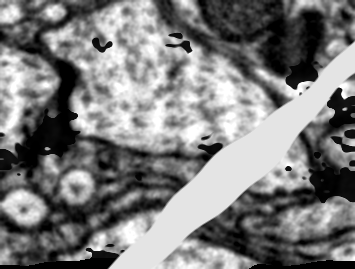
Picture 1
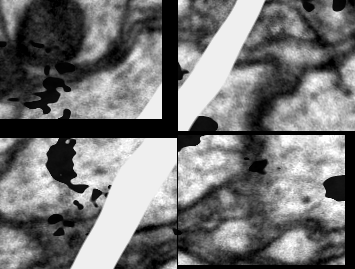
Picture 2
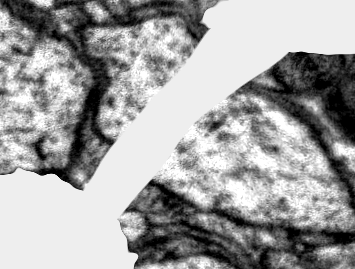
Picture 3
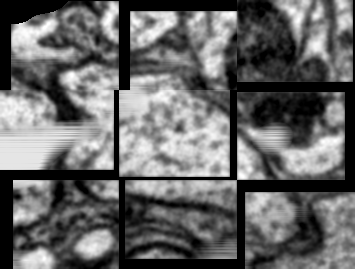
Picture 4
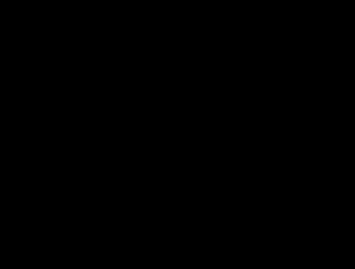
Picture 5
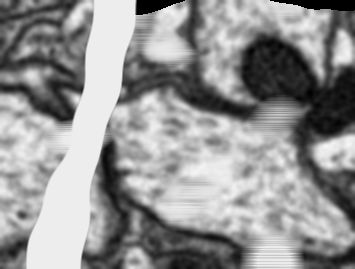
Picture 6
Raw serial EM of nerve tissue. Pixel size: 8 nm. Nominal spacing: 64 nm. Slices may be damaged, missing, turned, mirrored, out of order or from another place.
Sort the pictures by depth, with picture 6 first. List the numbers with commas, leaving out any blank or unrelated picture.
6, 2, 3, 1, 4

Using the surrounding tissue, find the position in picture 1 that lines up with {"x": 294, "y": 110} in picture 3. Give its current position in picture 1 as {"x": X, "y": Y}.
{"x": 234, "y": 56}

